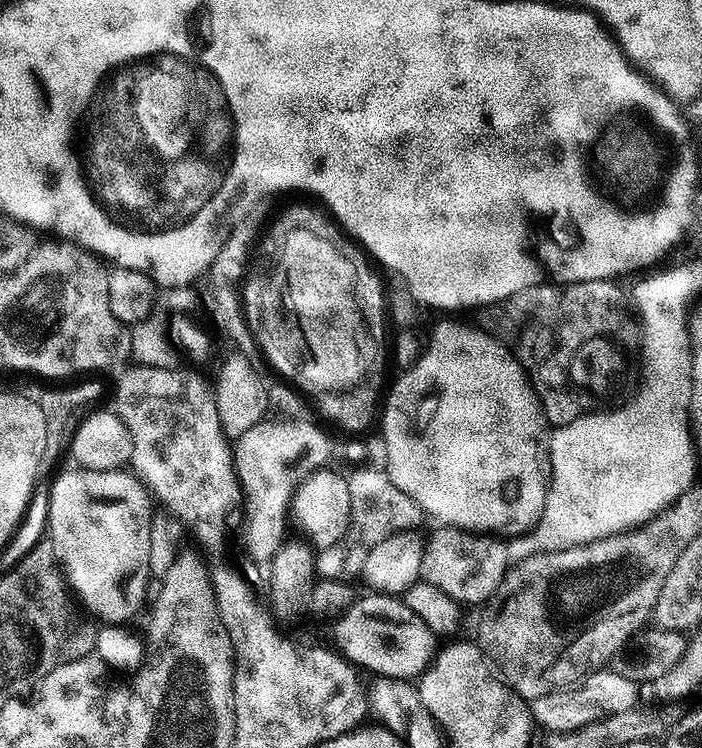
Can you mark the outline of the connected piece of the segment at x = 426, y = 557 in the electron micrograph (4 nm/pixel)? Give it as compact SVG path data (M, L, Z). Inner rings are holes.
M437 527L437 532L432 532L424 540L424 553L420 566L420 580L430 586L438 586L438 590L446 590L455 600L463 605L483 605L498 590L504 575L508 573L509 563L506 558L505 541L492 534L468 532L464 528Z

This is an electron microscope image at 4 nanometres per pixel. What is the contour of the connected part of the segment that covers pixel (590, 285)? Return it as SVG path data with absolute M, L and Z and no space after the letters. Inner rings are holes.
M587 280L577 284L541 282L479 309L479 327L498 337L512 351L514 358L518 358L540 400L540 408L549 425L574 422L574 418L589 411L595 405L592 403L596 396L606 395L623 378L628 368L628 352L637 351L638 320L630 311L626 296L620 293L618 285L610 280Z

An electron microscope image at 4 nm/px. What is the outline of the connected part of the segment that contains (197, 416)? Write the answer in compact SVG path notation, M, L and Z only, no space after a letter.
M133 363L131 367L125 367L125 372L117 378L116 393L112 396L113 402L116 403L116 416L124 423L126 430L130 430L131 467L135 475L146 485L149 493L159 503L161 500L168 507L165 509L181 520L191 535L192 532L196 535L197 542L201 544L199 547L209 557L216 556L224 548L224 531L228 528L228 515L239 504L241 507L242 487L233 445L225 435L223 424L219 420L213 385L209 382L207 384L198 373L187 372L184 368L176 368L177 366L152 368L147 364Z

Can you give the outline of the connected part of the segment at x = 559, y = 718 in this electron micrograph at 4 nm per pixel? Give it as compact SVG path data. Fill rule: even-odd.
M608 668L596 669L588 673L580 683L569 688L560 688L531 703L532 716L535 723L548 728L548 732L570 732L581 729L594 721L606 719L616 713L624 713L637 705L639 685L637 681L618 675L615 670Z

